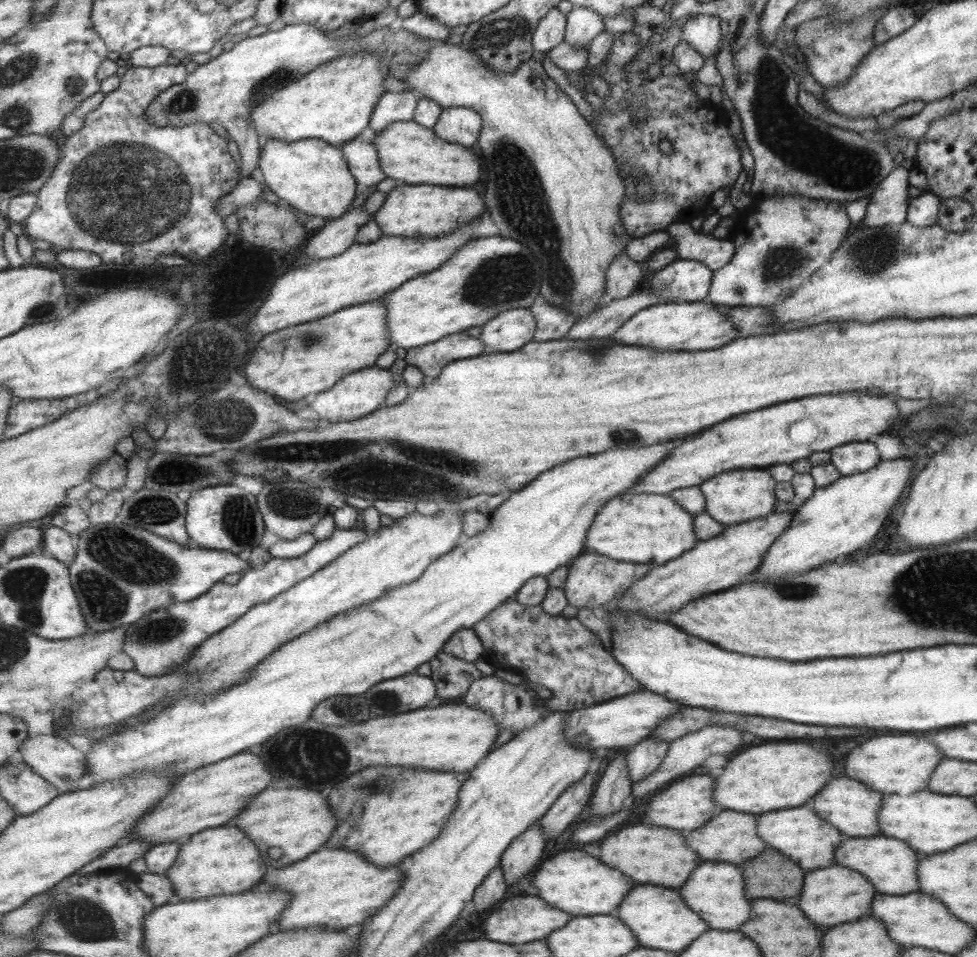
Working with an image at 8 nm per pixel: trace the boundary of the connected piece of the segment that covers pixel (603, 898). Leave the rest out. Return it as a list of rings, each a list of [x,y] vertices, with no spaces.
[[[580,848],[548,859],[536,873],[532,885],[540,890],[539,896],[546,898],[546,902],[574,916],[618,916],[618,904],[632,888],[630,878],[626,878],[620,870],[602,864],[598,857],[590,856]]]

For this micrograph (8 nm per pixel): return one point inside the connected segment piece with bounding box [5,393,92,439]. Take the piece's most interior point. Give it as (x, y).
(27, 415)

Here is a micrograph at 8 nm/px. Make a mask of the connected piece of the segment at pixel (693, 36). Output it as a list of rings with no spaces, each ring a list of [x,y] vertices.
[[[700,14],[688,20],[681,29],[681,42],[692,46],[705,59],[717,56],[723,38],[720,18]]]

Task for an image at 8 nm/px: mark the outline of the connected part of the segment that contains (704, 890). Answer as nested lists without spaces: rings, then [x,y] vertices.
[[[724,861],[702,862],[682,886],[682,900],[690,906],[710,928],[716,930],[738,930],[748,918],[752,899],[744,896],[744,874],[740,866]]]

